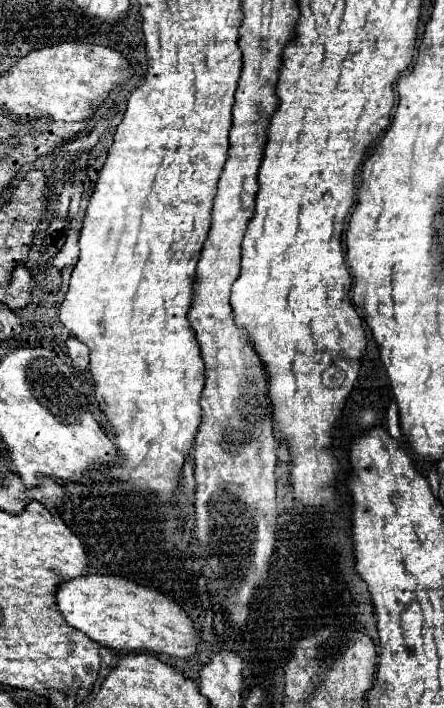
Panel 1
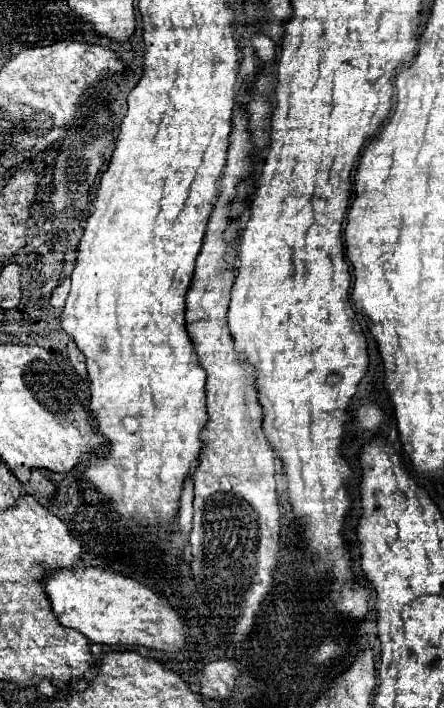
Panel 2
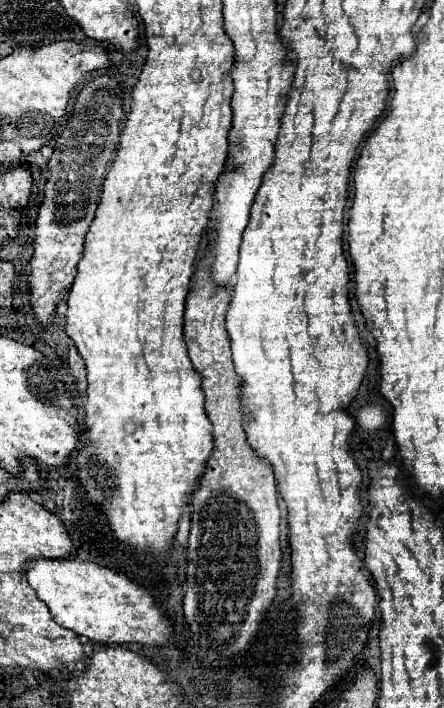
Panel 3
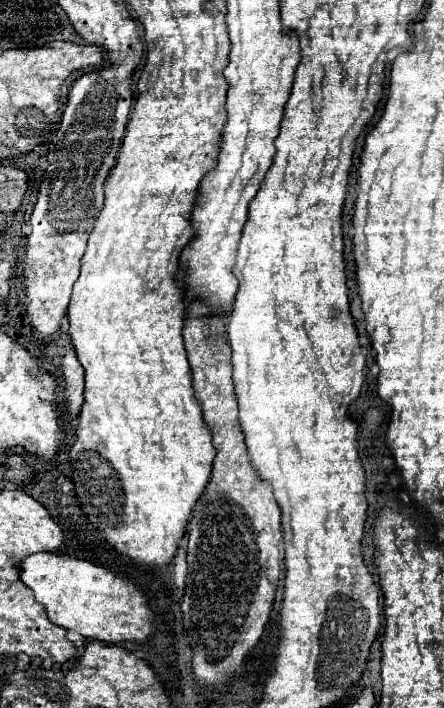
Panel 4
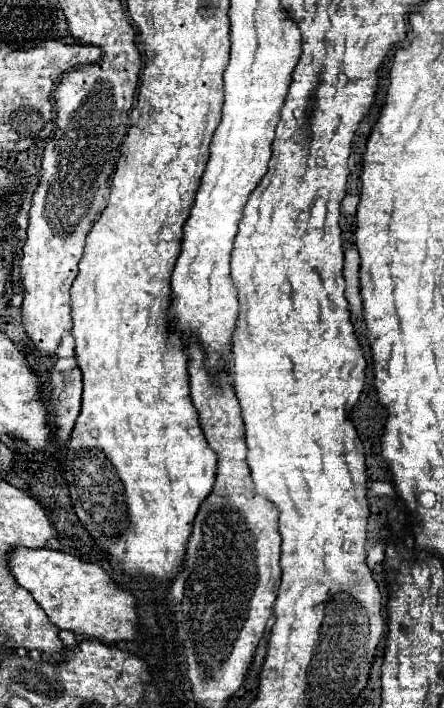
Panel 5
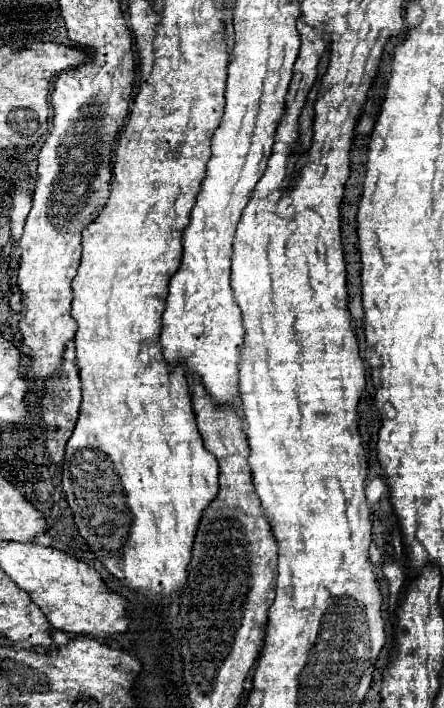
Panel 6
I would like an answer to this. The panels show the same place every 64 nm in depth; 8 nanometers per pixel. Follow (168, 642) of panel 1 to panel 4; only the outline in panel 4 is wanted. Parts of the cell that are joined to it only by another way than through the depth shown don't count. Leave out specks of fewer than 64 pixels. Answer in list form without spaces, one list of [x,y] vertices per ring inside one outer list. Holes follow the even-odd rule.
[[[36,552],[26,556],[20,562],[20,580],[34,590],[34,598],[46,606],[46,612],[54,624],[58,624],[64,630],[74,630],[88,640],[100,640],[106,644],[116,644],[116,642],[142,642],[146,640],[154,626],[152,626],[152,614],[148,610],[148,602],[140,590],[112,574],[110,570],[92,564],[88,560],[72,558],[72,556],[62,556],[58,552]]]

